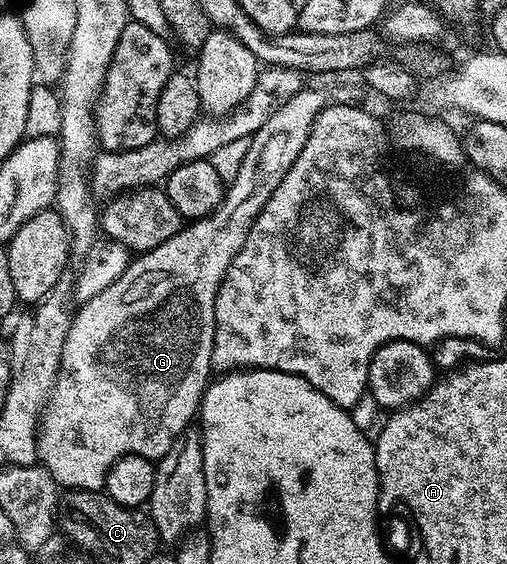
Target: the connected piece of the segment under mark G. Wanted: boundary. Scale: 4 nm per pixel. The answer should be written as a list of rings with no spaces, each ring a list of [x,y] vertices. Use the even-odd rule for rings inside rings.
[[[344,85],[334,86],[329,93],[324,89],[305,87],[298,91],[298,95],[294,95],[294,99],[279,105],[274,111],[274,115],[270,115],[270,119],[266,119],[266,123],[262,123],[262,127],[258,127],[256,134],[247,142],[246,148],[243,150],[243,156],[240,159],[238,173],[232,181],[227,182],[224,199],[220,202],[219,207],[214,212],[209,213],[207,217],[197,217],[191,223],[185,224],[173,237],[166,239],[166,243],[162,243],[157,249],[151,249],[148,253],[133,256],[129,260],[126,271],[122,271],[122,279],[114,279],[114,283],[110,283],[110,287],[106,287],[106,291],[94,295],[94,299],[83,302],[75,310],[72,326],[66,335],[66,343],[62,347],[62,363],[56,376],[56,385],[52,389],[52,399],[48,402],[46,416],[43,418],[42,428],[38,434],[39,464],[47,469],[52,478],[56,480],[57,486],[63,487],[65,490],[103,490],[104,480],[108,478],[110,467],[118,458],[133,453],[134,455],[142,455],[153,463],[159,462],[160,458],[166,455],[166,451],[170,451],[172,444],[180,438],[181,433],[191,426],[188,424],[191,421],[193,424],[200,408],[200,398],[204,396],[204,391],[208,388],[210,378],[214,373],[212,368],[212,348],[214,347],[214,327],[216,326],[214,303],[222,279],[226,275],[230,263],[238,255],[238,251],[242,251],[248,233],[258,219],[262,207],[266,207],[270,195],[274,195],[274,191],[278,191],[278,183],[282,183],[282,179],[286,179],[286,171],[290,171],[290,167],[294,167],[294,159],[298,159],[298,155],[302,155],[302,147],[306,147],[306,139],[310,135],[310,131],[320,113],[327,108],[330,102],[343,102],[347,98],[344,97],[347,93],[348,89]]]

